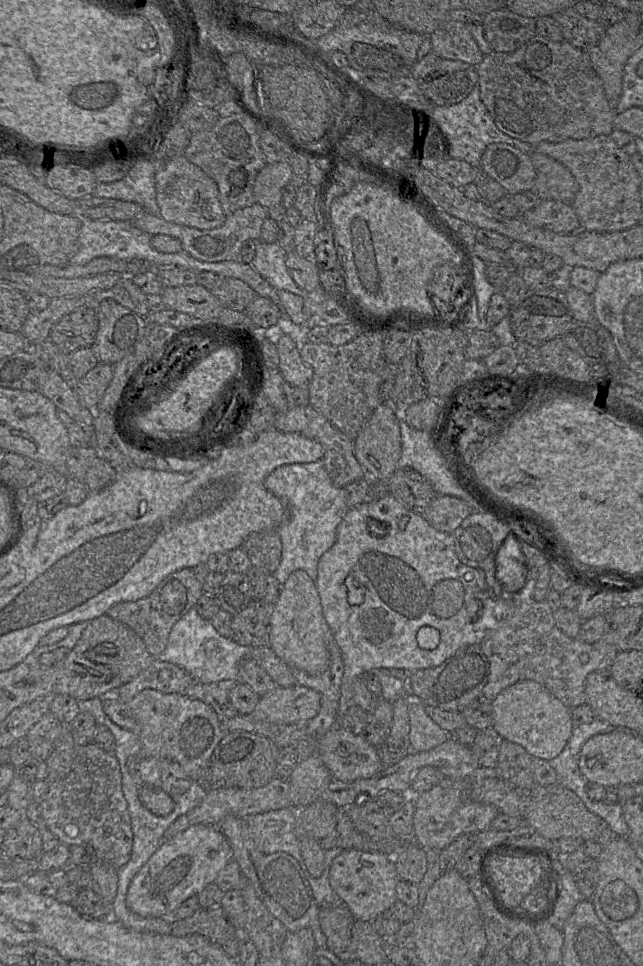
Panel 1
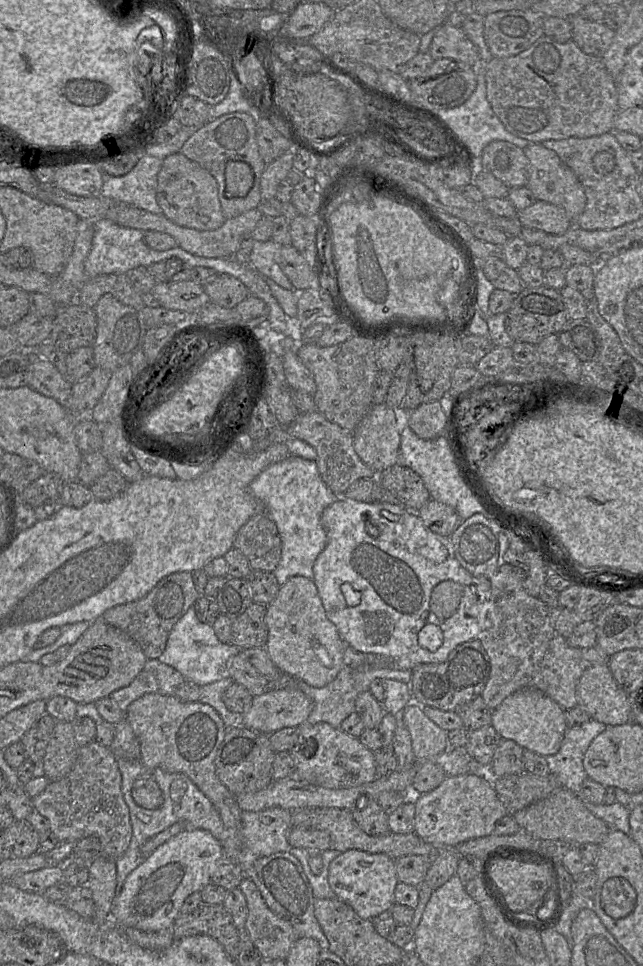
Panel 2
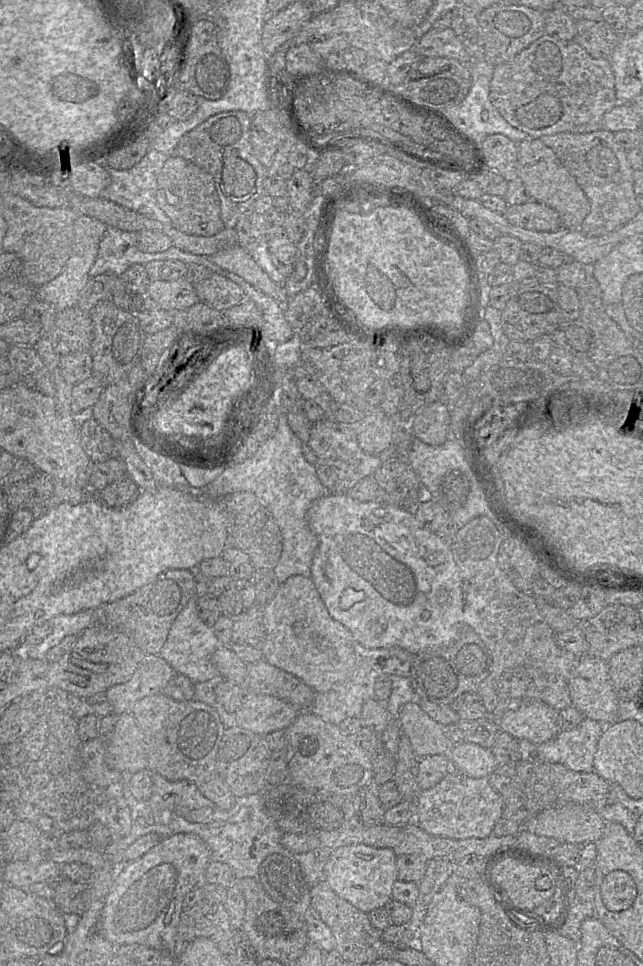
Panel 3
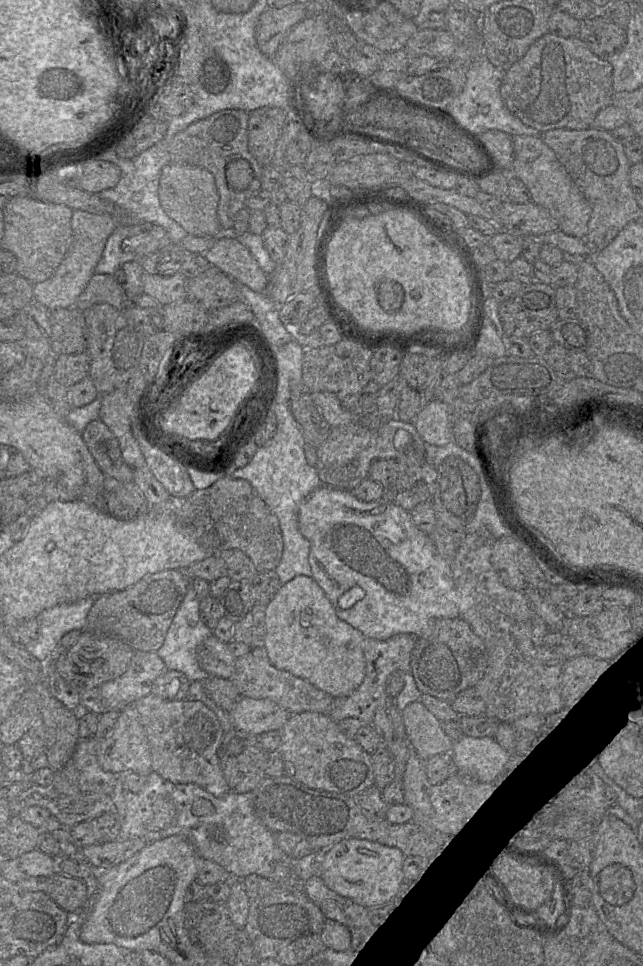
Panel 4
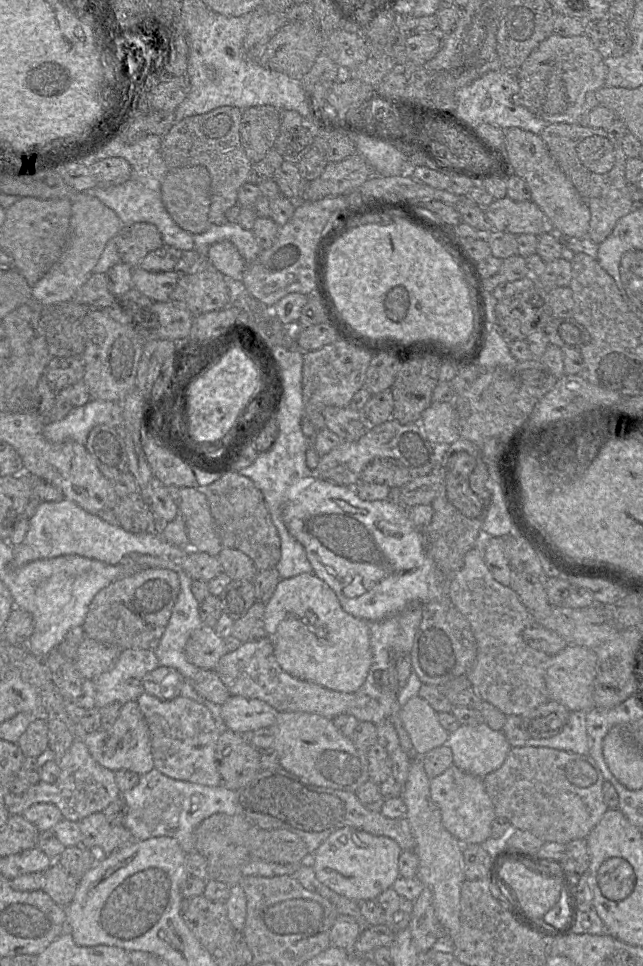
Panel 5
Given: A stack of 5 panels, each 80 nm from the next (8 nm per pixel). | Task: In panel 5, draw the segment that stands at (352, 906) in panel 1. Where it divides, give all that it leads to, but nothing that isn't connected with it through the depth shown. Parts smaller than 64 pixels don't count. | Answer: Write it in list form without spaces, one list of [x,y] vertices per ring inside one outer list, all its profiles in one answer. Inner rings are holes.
[[[343,827],[328,836],[310,855],[316,878],[334,892],[357,903],[375,900],[400,877],[399,857],[402,849],[393,839]]]

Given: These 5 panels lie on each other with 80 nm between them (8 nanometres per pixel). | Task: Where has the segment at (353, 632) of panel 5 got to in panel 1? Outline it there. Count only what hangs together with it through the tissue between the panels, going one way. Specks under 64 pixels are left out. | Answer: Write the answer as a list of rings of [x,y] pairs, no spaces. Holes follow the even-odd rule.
[[[304,570],[292,572],[281,587],[277,602],[271,607],[269,646],[291,669],[320,675],[330,665],[328,645],[332,639],[316,582]]]

